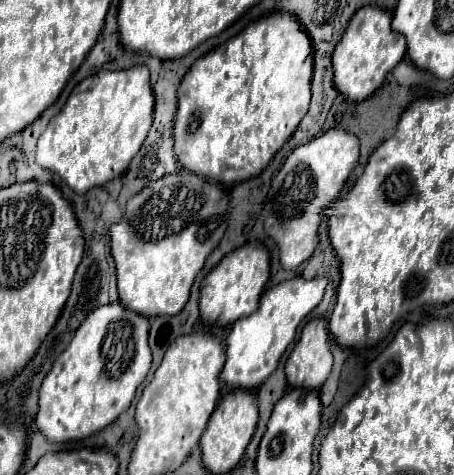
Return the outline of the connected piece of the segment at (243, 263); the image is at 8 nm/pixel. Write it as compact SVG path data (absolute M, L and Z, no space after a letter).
M243 245L221 259L201 283L201 321L209 325L233 325L237 319L257 311L261 293L269 279L269 253L259 245Z

